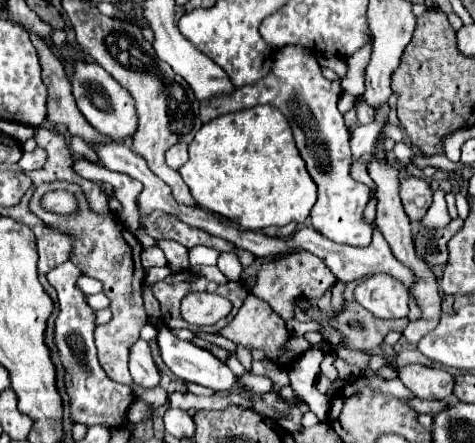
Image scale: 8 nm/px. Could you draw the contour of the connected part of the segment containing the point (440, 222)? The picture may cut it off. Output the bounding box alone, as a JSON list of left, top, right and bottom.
[419,190,451,228]

